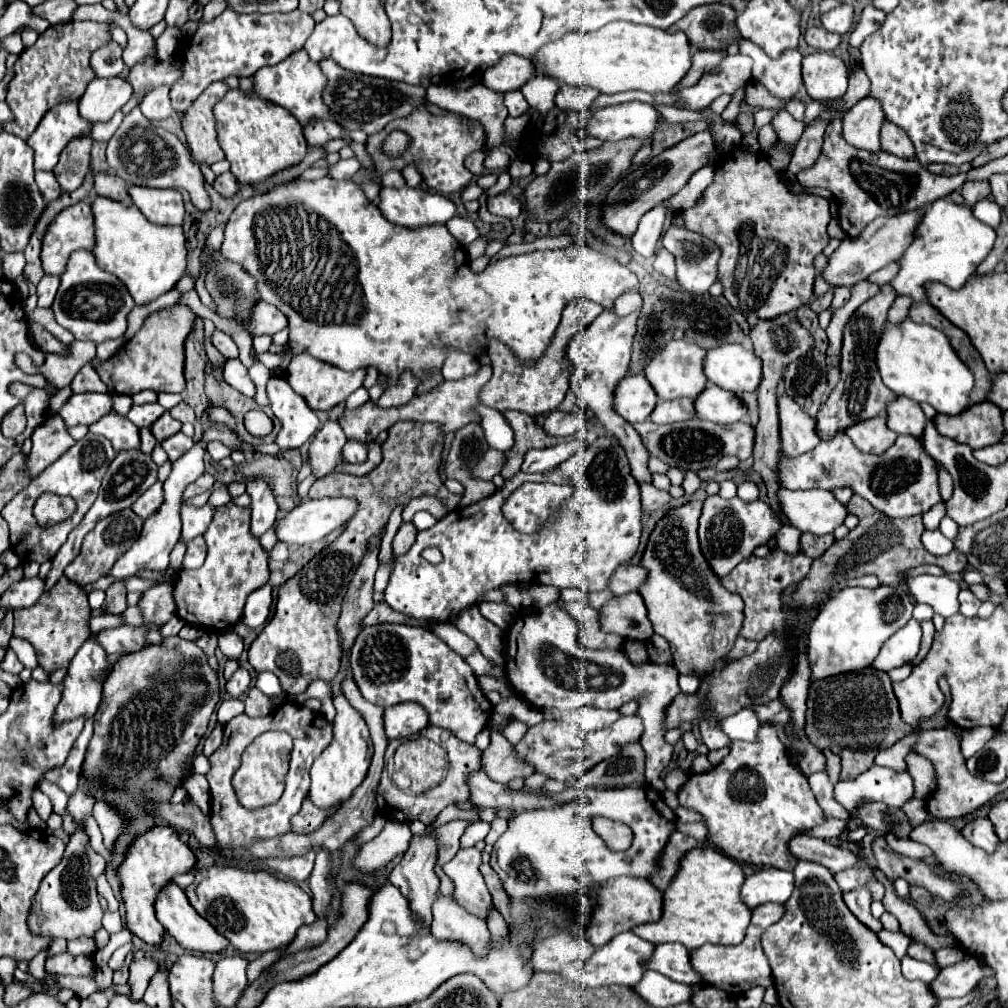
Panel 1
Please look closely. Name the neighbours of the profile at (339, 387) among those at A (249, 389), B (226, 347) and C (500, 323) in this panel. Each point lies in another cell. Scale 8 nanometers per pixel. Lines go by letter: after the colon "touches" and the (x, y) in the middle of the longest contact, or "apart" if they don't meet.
A: apart
B: apart
C: touches (328, 363)

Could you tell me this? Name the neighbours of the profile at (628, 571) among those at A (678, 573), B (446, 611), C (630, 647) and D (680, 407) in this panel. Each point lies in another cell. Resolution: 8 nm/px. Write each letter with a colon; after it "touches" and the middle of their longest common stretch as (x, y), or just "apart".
A: touches (645, 575)
B: touches (613, 571)
C: apart
D: apart

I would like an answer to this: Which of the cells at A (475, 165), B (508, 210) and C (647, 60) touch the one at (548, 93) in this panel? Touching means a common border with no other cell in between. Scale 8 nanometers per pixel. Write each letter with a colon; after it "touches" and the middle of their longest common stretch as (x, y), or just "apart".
A: apart
B: apart
C: touches (551, 77)

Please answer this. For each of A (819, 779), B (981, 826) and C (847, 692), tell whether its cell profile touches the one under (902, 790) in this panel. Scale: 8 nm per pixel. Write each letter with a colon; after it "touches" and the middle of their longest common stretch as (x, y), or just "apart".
A: touches (839, 804)
B: apart
C: touches (858, 774)

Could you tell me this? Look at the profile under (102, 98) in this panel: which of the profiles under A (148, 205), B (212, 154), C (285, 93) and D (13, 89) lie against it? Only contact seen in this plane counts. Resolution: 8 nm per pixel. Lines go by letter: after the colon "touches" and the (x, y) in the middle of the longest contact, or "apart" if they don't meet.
A: apart
B: apart
C: apart
D: touches (85, 87)

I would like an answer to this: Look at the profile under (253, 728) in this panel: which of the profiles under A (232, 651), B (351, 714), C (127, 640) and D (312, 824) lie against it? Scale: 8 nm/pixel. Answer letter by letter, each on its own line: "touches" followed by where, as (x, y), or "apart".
A: apart
B: touches (317, 757)
C: apart
D: touches (296, 814)

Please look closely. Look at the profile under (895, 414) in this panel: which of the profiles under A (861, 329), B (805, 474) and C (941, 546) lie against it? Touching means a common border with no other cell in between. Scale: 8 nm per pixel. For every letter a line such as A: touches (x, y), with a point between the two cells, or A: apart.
A: touches (890, 403)
B: touches (910, 435)
C: apart

